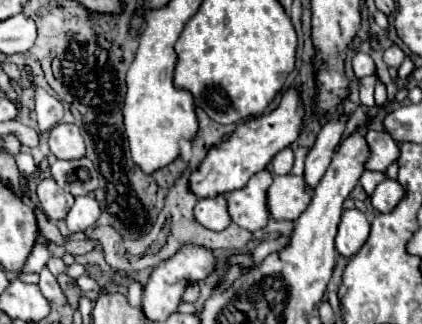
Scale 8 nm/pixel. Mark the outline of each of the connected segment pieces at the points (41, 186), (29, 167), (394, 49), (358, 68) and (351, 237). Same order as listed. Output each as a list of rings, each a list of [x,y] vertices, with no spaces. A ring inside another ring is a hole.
[[[43,178],[37,182],[37,198],[49,220],[63,220],[73,206],[73,196],[61,190],[53,178]]]
[[[17,154],[15,162],[17,162],[17,168],[19,168],[21,176],[31,176],[35,172],[35,162],[33,162],[31,154]]]
[[[391,46],[391,48],[385,50],[383,58],[385,58],[385,64],[387,64],[387,66],[395,66],[395,68],[399,68],[401,62],[403,62],[403,58],[405,58],[405,54],[403,54],[403,50],[401,50],[399,46]]]
[[[357,52],[357,54],[353,56],[353,72],[355,72],[355,78],[371,76],[371,74],[373,74],[373,58],[371,58],[369,54]]]
[[[345,210],[339,222],[339,232],[335,238],[335,248],[343,256],[353,256],[369,238],[371,224],[361,210]]]

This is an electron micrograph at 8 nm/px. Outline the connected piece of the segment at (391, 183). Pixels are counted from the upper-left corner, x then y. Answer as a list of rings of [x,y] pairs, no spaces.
[[[387,178],[371,194],[371,204],[373,204],[373,208],[377,212],[391,212],[399,204],[399,200],[403,198],[403,194],[405,194],[403,186],[397,180],[389,180]]]

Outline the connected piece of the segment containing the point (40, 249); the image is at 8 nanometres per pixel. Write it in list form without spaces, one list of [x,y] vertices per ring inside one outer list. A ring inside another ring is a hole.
[[[35,244],[25,266],[23,266],[23,274],[37,274],[47,266],[49,260],[49,252],[47,252],[47,244]]]

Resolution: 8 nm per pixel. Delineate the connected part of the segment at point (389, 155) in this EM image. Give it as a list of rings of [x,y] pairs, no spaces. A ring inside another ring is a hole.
[[[369,130],[367,132],[367,144],[371,148],[371,156],[365,162],[367,170],[385,172],[389,164],[399,160],[399,146],[397,146],[397,142],[387,132]]]

